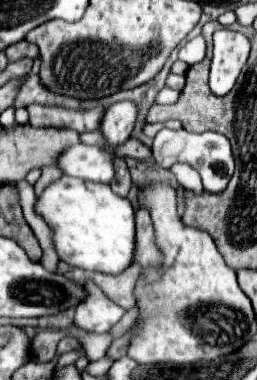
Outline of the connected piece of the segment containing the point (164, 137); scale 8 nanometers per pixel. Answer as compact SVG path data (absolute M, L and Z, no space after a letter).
M160 130L152 144L152 154L158 166L170 168L176 162L186 162L198 170L202 176L202 184L208 192L218 192L228 186L228 180L234 172L234 156L226 136L218 132L204 132L204 134L190 134L186 130Z

